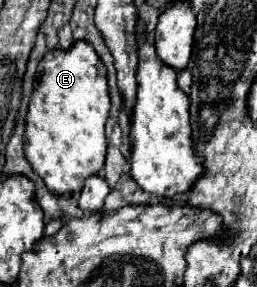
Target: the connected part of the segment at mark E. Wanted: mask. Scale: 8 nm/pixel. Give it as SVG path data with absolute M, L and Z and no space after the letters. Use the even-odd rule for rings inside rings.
M73 43L69 49L49 51L43 57L43 63L39 63L37 85L31 93L29 111L25 117L23 149L27 161L47 183L49 191L59 195L81 191L79 207L89 211L99 211L105 195L111 191L107 181L95 175L107 153L107 117L107 71L95 49L89 43Z

